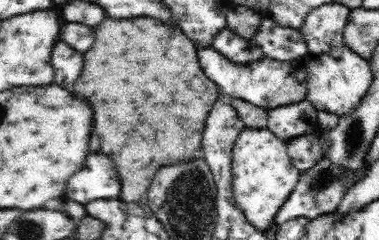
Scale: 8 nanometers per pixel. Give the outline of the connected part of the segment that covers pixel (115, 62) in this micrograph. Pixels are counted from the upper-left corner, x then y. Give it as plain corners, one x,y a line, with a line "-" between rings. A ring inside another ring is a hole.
137,16
133,17
133,19
111,19
111,17
107,17
105,21
101,21
101,25
93,28
95,29
95,43
85,53
85,67
83,67
81,77
75,81
73,93
77,97
89,99
91,105
93,105
93,111
95,111
95,133
101,137
101,151
105,155
109,155
115,161
117,169
119,169
118,175
121,179
122,193
117,199
123,202
143,202
147,204
149,187
155,178
157,169
161,165
171,165
171,163
177,163
177,161
187,161
187,159
191,159
195,155
197,149
201,149
201,135
203,135
205,119
207,119
207,115
209,115
215,99
219,99
219,95
222,95
222,93
219,92
219,86
215,85
203,73
194,41
185,35
185,32
181,30
179,25
169,26
169,24
161,22
159,18
149,18
149,16

